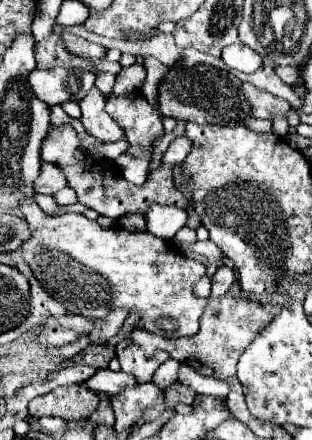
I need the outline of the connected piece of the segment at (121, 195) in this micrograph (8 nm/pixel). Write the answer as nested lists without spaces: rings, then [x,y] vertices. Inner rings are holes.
[[[80,133],[78,137],[80,137],[80,141],[82,141],[84,149],[88,151],[88,159],[86,159],[86,161],[82,161],[82,163],[78,163],[78,165],[74,165],[74,167],[64,167],[64,173],[66,173],[66,177],[68,177],[70,187],[78,193],[78,201],[80,201],[80,203],[84,203],[84,205],[92,207],[94,211],[98,211],[100,215],[106,215],[106,217],[112,217],[112,219],[118,219],[118,217],[122,217],[124,213],[136,213],[136,211],[144,213],[144,211],[146,211],[152,203],[160,203],[160,205],[176,205],[176,207],[186,209],[186,197],[178,191],[178,187],[176,187],[176,185],[174,185],[174,181],[172,181],[172,167],[160,167],[160,169],[152,171],[152,173],[148,175],[146,183],[144,183],[144,185],[140,185],[140,187],[136,187],[136,185],[128,183],[124,177],[118,177],[118,171],[116,171],[114,163],[106,161],[104,157],[100,157],[100,155],[96,153],[94,145],[96,145],[96,143],[100,143],[100,141],[92,139],[88,133]]]

